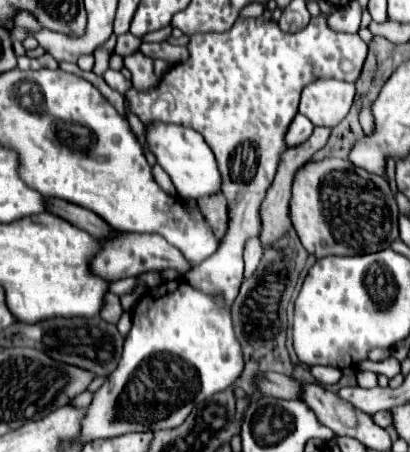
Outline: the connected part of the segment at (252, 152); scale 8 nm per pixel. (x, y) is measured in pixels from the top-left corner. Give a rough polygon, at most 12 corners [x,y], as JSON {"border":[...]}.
{"border":[[238,18],[124,94],[142,124],[200,132],[230,232],[184,276],[232,304],[244,242],[310,80],[354,82],[358,34]]}

